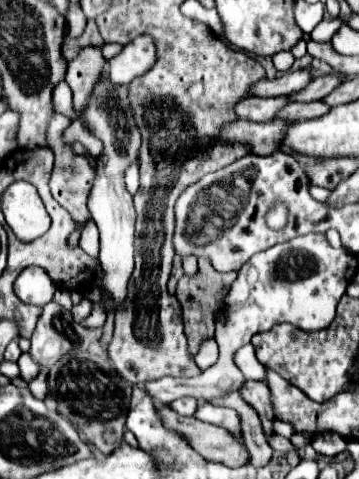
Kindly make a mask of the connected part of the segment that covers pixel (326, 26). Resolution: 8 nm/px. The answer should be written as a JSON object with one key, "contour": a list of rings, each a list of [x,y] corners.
{"contour":[[[336,18],[336,20],[322,20],[322,22],[312,30],[310,38],[312,38],[312,40],[318,40],[318,42],[326,42],[326,40],[330,40],[330,38],[336,34],[336,30],[342,25],[343,23],[340,18]]]}

